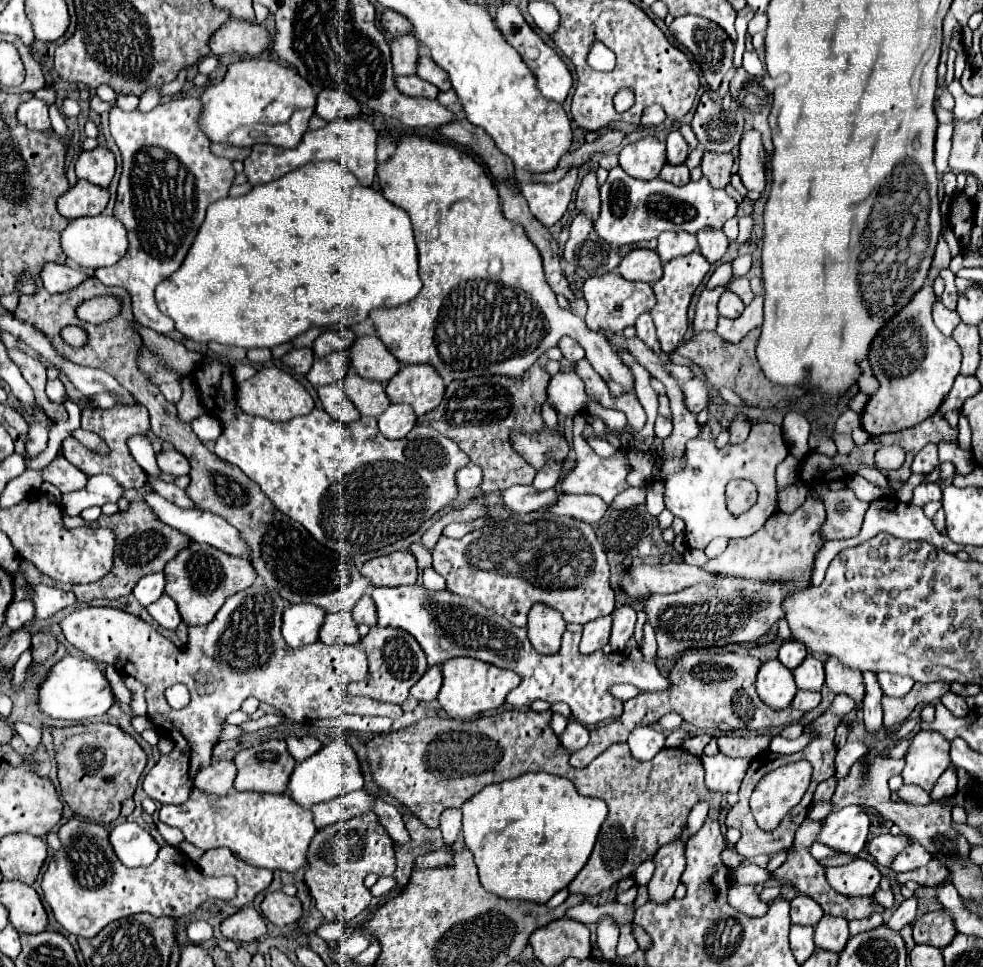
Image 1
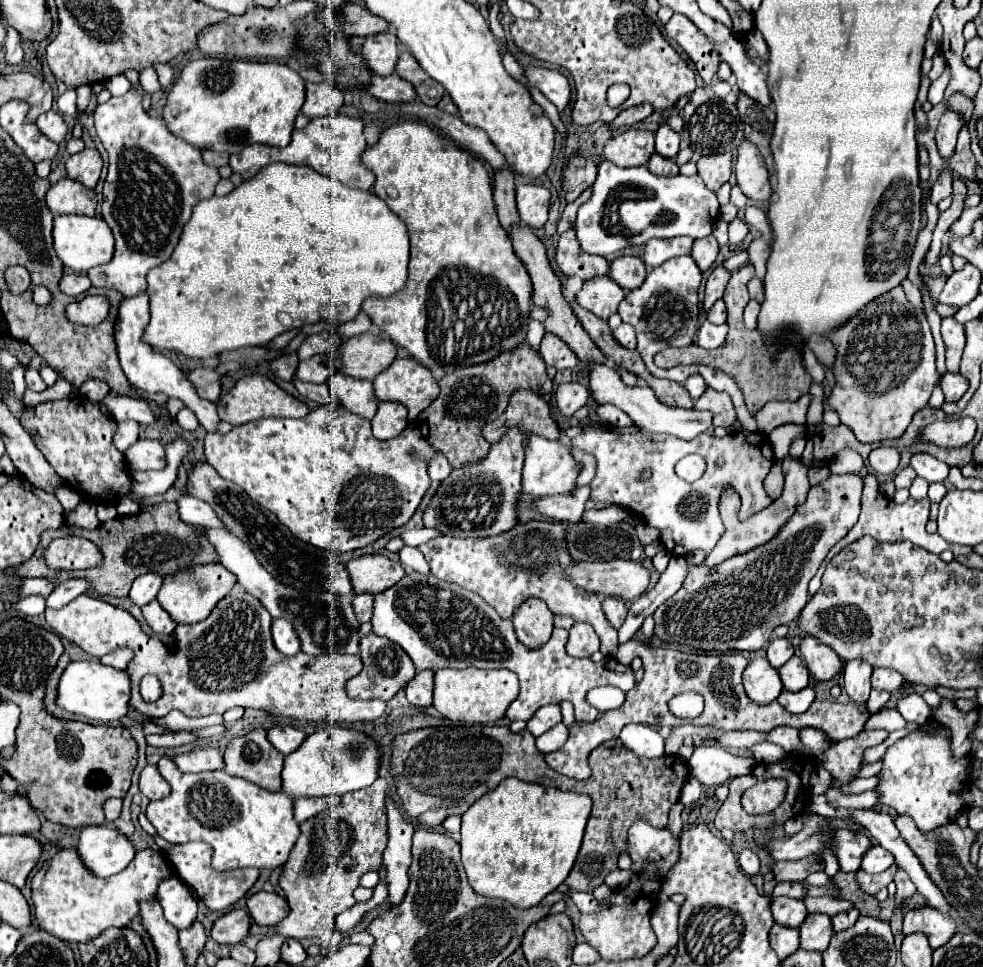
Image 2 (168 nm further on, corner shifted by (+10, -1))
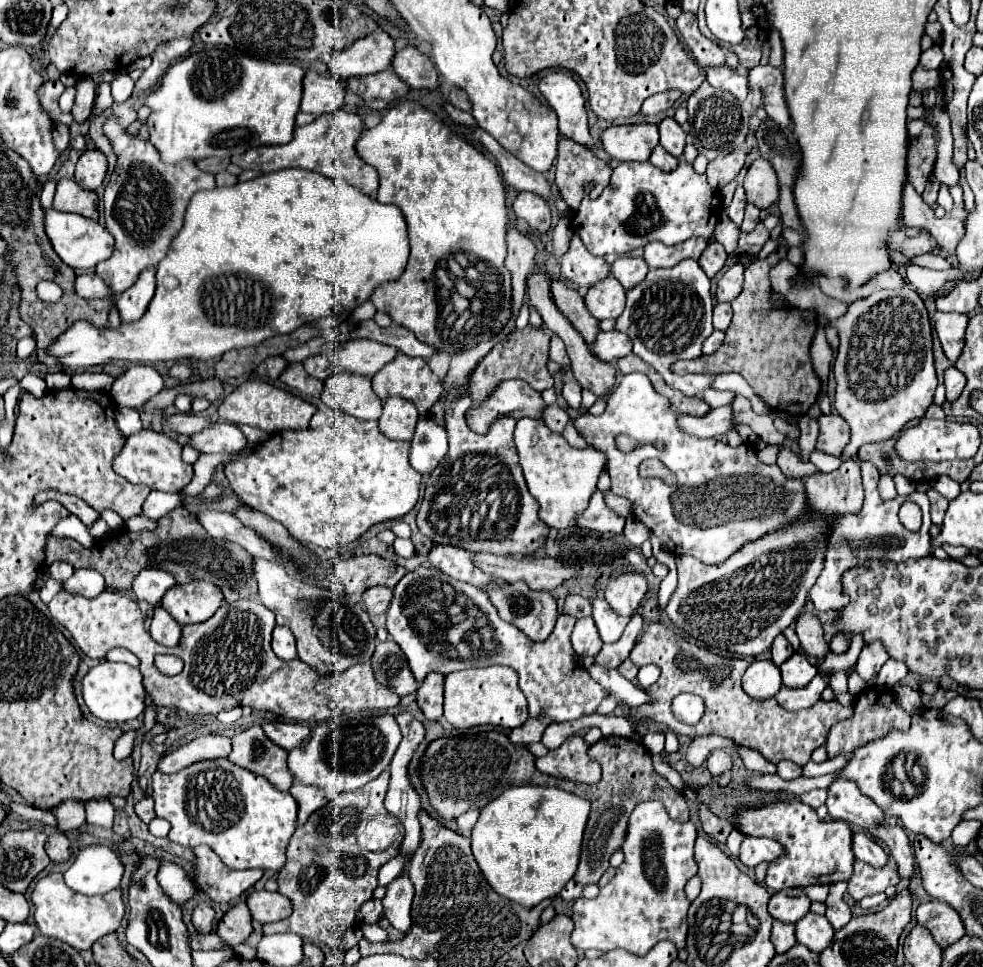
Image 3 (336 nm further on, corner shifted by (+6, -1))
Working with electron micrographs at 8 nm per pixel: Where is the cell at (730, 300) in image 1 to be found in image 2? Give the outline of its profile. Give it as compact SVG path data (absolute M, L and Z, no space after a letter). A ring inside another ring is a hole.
M723 299L715 301L715 305L713 305L711 311L707 313L707 319L709 319L713 325L721 325L721 323L725 323L727 313L725 313L725 303L723 303Z

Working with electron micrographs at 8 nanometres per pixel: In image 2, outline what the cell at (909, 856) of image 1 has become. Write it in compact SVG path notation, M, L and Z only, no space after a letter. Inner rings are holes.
M873 845L865 857L863 857L863 863L861 863L861 869L867 871L867 873L883 873L885 869L889 869L893 865L893 855L889 855L889 851L885 851L883 847L877 847Z

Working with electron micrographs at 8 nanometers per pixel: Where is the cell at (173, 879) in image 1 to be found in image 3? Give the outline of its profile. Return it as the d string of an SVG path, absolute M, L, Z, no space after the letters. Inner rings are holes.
M51 873L45 879L37 881L37 885L31 893L31 903L35 905L35 923L41 931L41 935L61 939L67 945L75 947L77 951L91 949L91 945L97 939L101 939L107 933L117 931L117 927L121 925L121 919L125 915L121 891L123 889L119 887L117 891L111 891L109 895L85 897L85 895L69 889L65 885L61 873Z

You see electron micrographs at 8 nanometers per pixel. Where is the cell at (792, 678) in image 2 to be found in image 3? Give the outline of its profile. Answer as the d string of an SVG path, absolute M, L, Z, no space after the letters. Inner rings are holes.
M793 653L791 659L787 659L779 669L781 669L783 685L791 689L805 687L817 675L817 667L803 653Z

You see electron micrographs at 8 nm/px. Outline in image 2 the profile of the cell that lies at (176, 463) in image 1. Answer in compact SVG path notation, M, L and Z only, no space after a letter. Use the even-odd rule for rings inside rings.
M139 439L135 445L131 445L127 449L125 459L131 469L139 469L139 471L163 469L165 467L165 449L159 441Z

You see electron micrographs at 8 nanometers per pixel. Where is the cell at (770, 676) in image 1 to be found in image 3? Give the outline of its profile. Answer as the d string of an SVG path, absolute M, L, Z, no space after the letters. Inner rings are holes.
M753 661L743 673L741 687L753 699L767 699L777 695L783 687L779 667L773 661Z

